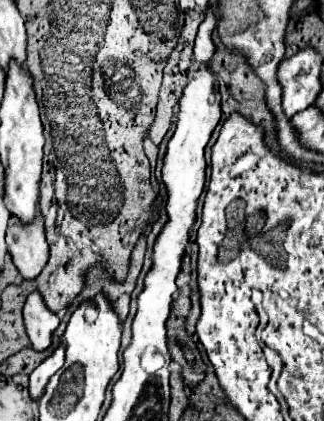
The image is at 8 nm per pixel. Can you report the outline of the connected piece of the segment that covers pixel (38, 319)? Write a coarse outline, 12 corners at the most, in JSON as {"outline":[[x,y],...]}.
{"outline":[[38,293],[24,305],[26,331],[34,351],[52,345],[58,315]]}

